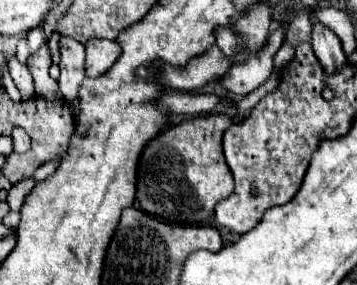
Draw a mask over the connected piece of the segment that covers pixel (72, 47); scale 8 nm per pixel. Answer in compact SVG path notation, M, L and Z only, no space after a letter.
M60 36L60 78L58 86L66 100L78 98L78 88L84 80L84 44Z

